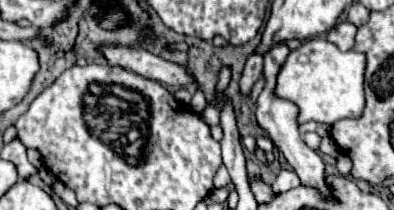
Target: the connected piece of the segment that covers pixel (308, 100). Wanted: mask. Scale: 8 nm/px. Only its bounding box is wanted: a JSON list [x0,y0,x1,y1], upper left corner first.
[275,37,365,125]

